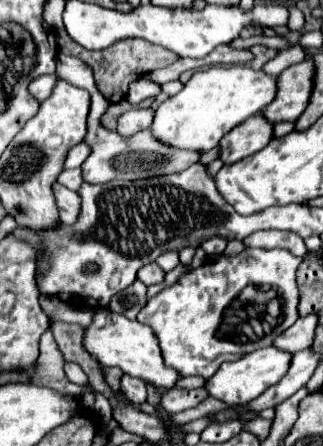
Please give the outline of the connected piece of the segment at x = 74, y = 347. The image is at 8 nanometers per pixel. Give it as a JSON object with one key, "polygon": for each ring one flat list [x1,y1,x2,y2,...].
{"polygon":[[54,322,52,326,54,332,54,340,62,352,62,356,66,358,66,362,76,362,88,376,90,386,96,392,102,392,110,404,116,404,116,396,112,394,112,390,108,390,108,386,104,386,104,376,100,376,100,364,86,352,84,348,84,328,78,324,68,324,68,322]]}

